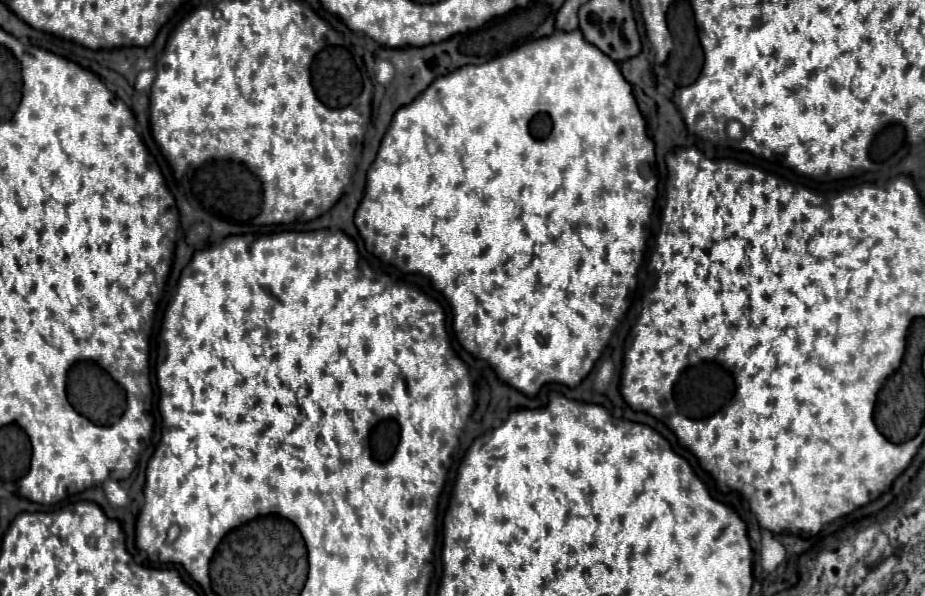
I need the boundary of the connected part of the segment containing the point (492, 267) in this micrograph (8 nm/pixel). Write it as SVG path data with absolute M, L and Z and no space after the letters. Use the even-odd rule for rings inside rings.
M581 30L555 32L485 64L467 64L447 76L439 76L411 104L401 106L395 112L393 122L381 140L379 154L367 172L367 188L355 212L355 226L359 228L369 252L399 266L403 272L413 272L413 268L417 268L433 280L433 286L443 292L453 306L453 330L461 346L473 356L487 360L497 376L509 386L527 396L535 396L547 382L561 382L573 388L591 372L603 346L611 340L615 326L629 306L629 286L633 284L643 260L651 210L657 198L657 174L653 162L655 144L647 136L645 118L637 110L631 84L623 78L619 64L607 58L597 46L591 46ZM565 370L571 370L571 376L563 374Z

